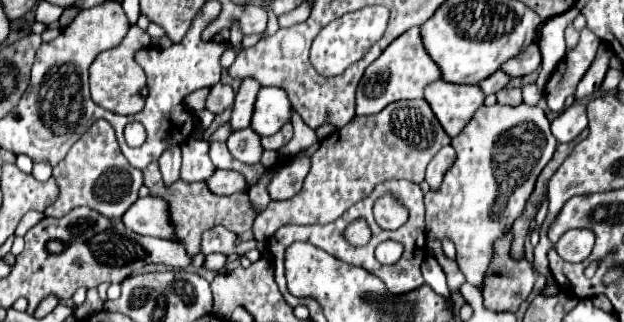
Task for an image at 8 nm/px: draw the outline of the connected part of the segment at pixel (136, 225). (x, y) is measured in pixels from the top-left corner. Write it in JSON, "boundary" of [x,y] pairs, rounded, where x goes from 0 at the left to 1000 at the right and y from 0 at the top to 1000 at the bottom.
{"boundary":[[[223,615],[210,646],[197,665],[200,708],[210,708],[220,727],[255,733],[274,745],[277,702],[271,689],[271,640],[255,615]]]}

